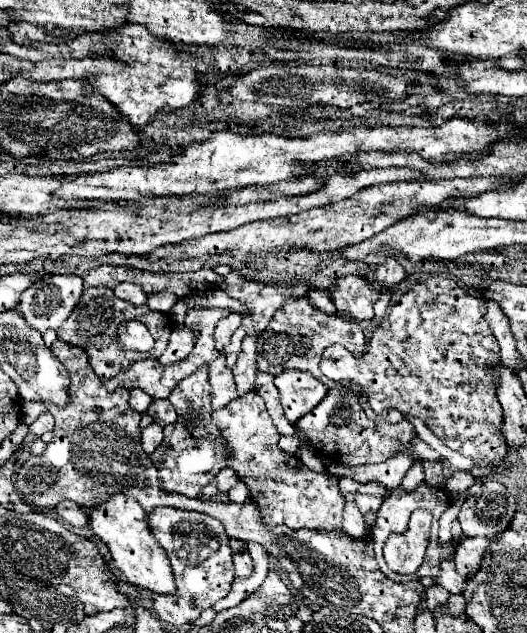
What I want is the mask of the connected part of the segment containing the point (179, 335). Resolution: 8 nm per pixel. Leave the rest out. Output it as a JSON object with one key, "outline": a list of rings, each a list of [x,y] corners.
{"outline":[[[177,326],[173,328],[171,332],[171,338],[169,338],[169,346],[167,350],[161,354],[159,362],[167,362],[167,364],[173,364],[177,360],[183,360],[191,348],[195,344],[195,334],[191,330],[187,330],[185,326]]]}

